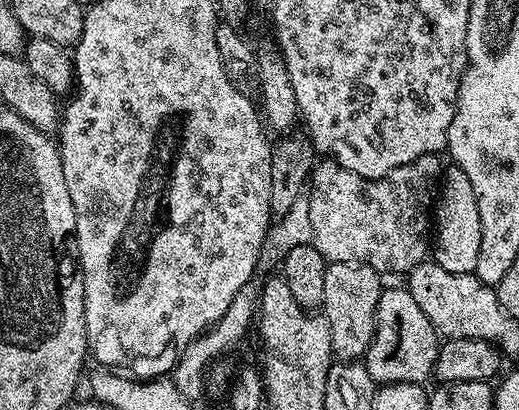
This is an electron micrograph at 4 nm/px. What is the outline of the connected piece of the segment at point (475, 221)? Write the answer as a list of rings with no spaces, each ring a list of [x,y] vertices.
[[[457,166],[444,169],[439,180],[433,210],[434,230],[432,257],[441,268],[453,275],[472,274],[477,269],[482,230],[479,224],[478,201],[467,174]]]

